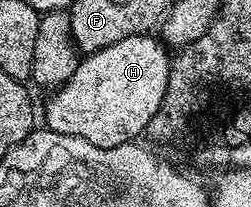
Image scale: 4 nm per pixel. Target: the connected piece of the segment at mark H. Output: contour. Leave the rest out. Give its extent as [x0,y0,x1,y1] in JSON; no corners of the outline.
[45,35,171,148]

